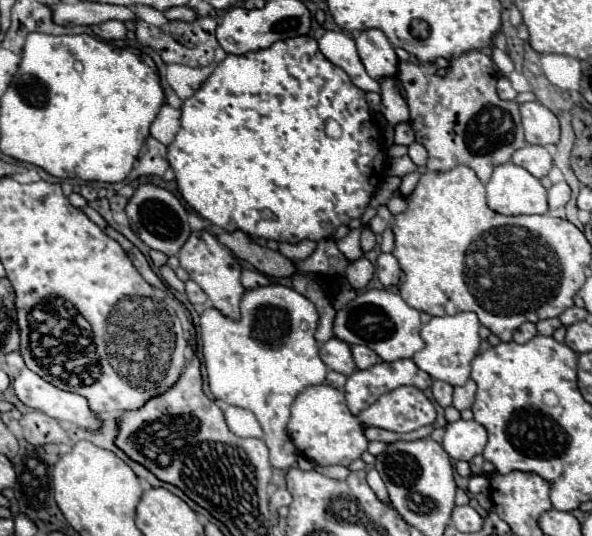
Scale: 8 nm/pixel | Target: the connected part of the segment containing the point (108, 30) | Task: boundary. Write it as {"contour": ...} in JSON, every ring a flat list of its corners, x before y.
{"contour":[[108,20,108,22,102,22,102,24,94,24,92,32,100,40,120,40,120,38,126,36,126,28,118,20]]}

